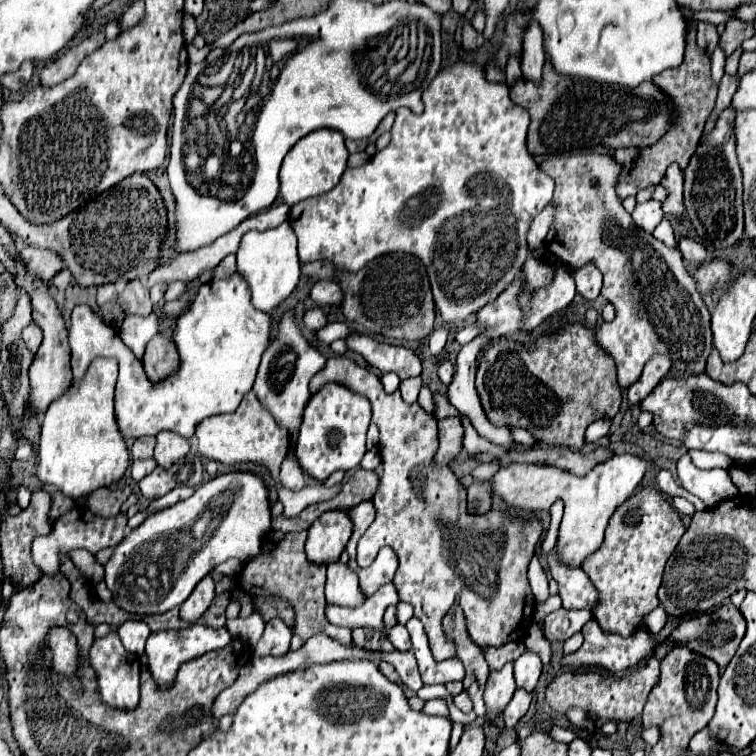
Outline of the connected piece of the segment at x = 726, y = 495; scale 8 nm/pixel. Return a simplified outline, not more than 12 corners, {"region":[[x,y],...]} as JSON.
{"region":[[689,454],[677,462],[685,490],[707,508],[739,494],[723,468],[701,470]]}

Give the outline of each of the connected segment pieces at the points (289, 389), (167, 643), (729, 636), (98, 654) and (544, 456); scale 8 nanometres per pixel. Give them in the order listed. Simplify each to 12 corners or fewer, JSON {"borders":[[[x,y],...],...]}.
{"borders":[[[291,314],[265,350],[257,400],[297,438],[309,380],[325,366]],[[223,626],[151,632],[149,670],[167,688],[179,664],[233,640]],[[733,604],[683,620],[669,640],[721,668],[745,636]],[[117,632],[95,638],[89,666],[103,704],[139,704],[139,660]],[[533,448],[501,456],[509,462],[549,462],[585,476],[613,458],[613,450],[571,448]]]}

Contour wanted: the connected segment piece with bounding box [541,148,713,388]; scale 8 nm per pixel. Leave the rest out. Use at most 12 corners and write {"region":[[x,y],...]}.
{"region":[[552,154],[545,246],[589,260],[617,310],[595,328],[629,388],[657,354],[697,376],[709,308],[681,252],[635,226],[621,162]]}

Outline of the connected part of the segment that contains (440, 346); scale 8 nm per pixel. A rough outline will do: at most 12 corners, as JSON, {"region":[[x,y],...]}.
{"region":[[435,329],[429,335],[429,349],[438,356],[445,347],[449,331]]}

